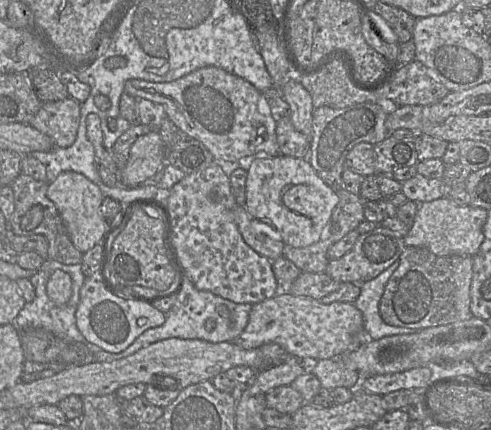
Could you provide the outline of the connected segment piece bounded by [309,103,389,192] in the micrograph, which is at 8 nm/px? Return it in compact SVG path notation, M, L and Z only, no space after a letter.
M359 103L341 109L329 106L314 109L309 163L335 192L344 189L342 173L350 150L361 142L376 145L388 137L389 133L385 126L387 116L388 114L377 103Z

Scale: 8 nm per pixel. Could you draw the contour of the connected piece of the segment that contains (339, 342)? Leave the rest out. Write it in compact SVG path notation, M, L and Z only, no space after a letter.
M280 291L272 298L252 304L248 323L233 342L246 350L258 349L264 344L278 344L292 358L305 363L313 363L318 360L341 357L366 340L363 315L353 303L333 302L323 304L309 296L293 296L286 291Z

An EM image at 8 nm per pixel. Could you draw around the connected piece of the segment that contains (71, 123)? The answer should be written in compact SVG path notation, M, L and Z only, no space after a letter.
M71 96L63 100L42 103L30 125L49 136L55 146L72 146L77 137L82 103Z

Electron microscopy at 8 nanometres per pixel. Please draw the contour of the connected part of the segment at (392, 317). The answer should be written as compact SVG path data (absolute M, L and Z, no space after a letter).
M406 246L399 258L399 266L389 278L380 300L380 316L391 326L421 330L430 327L443 326L470 319L471 283L473 276L472 256L441 257L427 249Z

